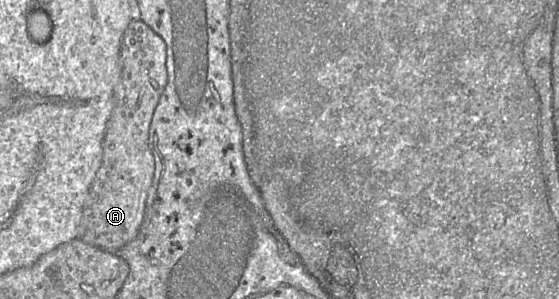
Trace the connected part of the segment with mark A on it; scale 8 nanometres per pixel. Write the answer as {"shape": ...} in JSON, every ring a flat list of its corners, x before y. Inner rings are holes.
{"shape":[[134,19,123,34,121,76,113,91,113,108,102,142,102,163,90,187,77,239,117,254,137,235,144,220,155,160,149,131,155,109,167,84,166,45,145,22]]}

